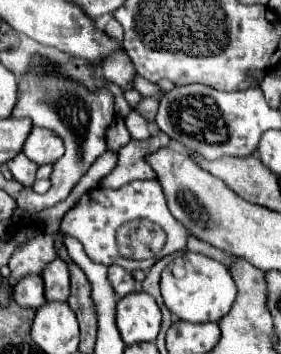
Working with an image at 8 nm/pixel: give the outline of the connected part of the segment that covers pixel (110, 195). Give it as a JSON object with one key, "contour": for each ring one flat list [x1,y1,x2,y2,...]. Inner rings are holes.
{"contour":[[135,180,135,182,129,182,117,190,105,190,105,188,95,188,95,190,89,190,85,192,79,202,65,214,63,222,61,222,61,230,73,238,77,238,87,256,97,262,97,264,103,264,103,266,111,266,111,264,117,264,117,266,123,266,125,270,149,270,157,258,153,260,143,260,143,262,135,262,135,260,127,260,119,254,117,250,117,242,115,242,115,232,117,228,123,224,123,222,129,222,133,218,149,218,151,222,157,222,165,234,167,234,167,242,163,246,163,250,159,252,157,258,163,258,171,252,177,252,181,248,185,248,187,244,187,236,189,232,185,230,185,226,181,222,177,222,169,208,167,208,167,200,165,200,165,194,163,194,163,188,159,184,159,180]]}

